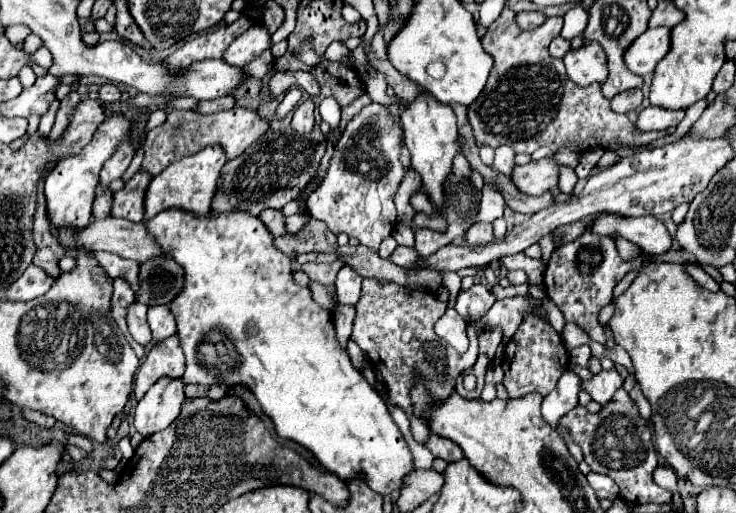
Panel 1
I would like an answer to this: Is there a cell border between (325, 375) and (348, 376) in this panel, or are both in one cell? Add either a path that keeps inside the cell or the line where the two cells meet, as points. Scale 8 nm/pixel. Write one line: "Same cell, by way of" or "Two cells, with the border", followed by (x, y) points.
Same cell, by way of (348, 379)

